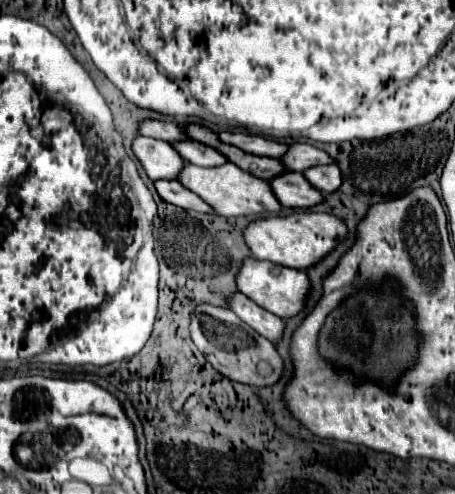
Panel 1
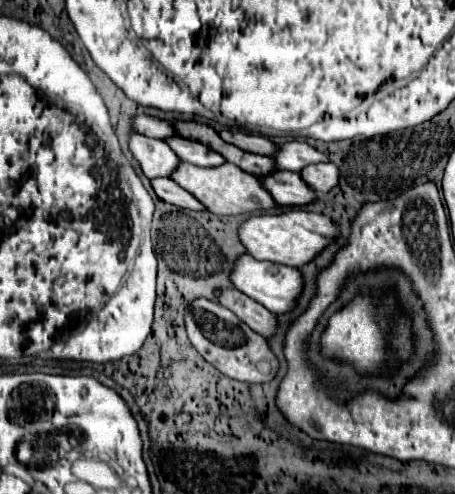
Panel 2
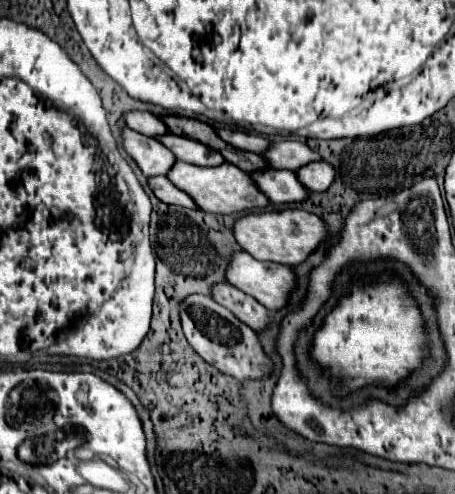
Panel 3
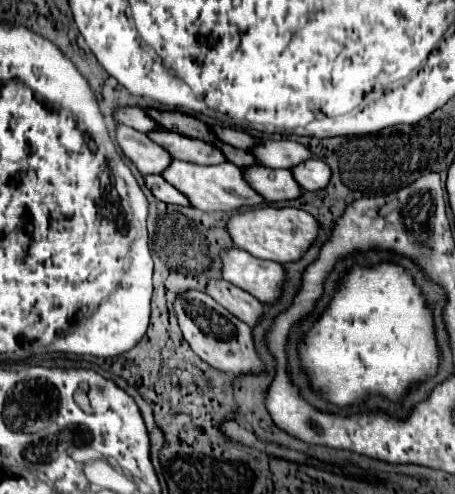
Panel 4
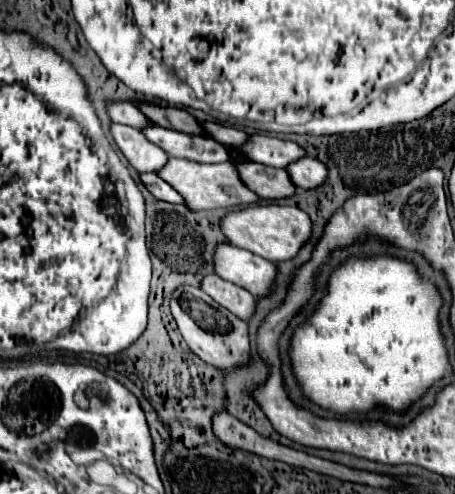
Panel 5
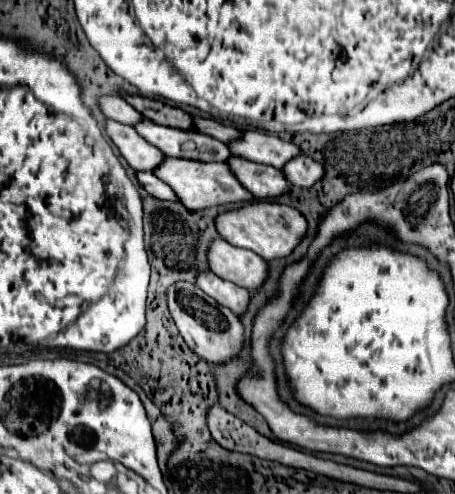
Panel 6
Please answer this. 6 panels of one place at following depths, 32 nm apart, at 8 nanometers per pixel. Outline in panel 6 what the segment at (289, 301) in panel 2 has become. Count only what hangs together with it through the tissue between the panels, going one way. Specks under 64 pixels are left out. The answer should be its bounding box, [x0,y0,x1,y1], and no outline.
[206,238,268,290]

